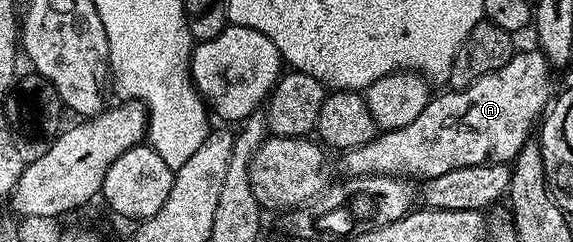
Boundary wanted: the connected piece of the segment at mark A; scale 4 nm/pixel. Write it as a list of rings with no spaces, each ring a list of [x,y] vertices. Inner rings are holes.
[[[516,52],[515,56],[509,59],[509,63],[505,63],[505,67],[477,79],[477,83],[473,83],[469,88],[446,91],[447,93],[441,94],[440,97],[439,94],[432,96],[425,111],[421,111],[421,115],[417,115],[413,123],[380,132],[369,143],[346,150],[342,154],[346,176],[426,179],[445,175],[445,171],[457,171],[457,167],[473,167],[488,162],[514,162],[523,144],[532,140],[533,130],[540,124],[545,110],[552,104],[551,73],[552,68],[542,53]]]

